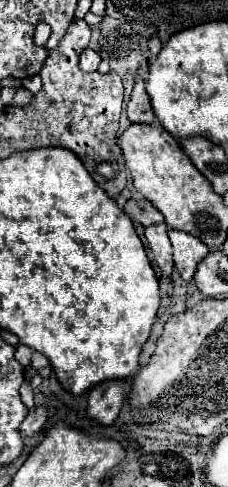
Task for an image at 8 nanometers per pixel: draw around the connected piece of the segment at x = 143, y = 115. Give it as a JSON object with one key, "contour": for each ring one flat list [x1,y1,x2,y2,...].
{"contour":[[141,76,135,78,135,88,133,88,133,94,127,102,127,118,131,120,131,124,155,122,151,100,149,100,149,94,145,92,145,82]]}

